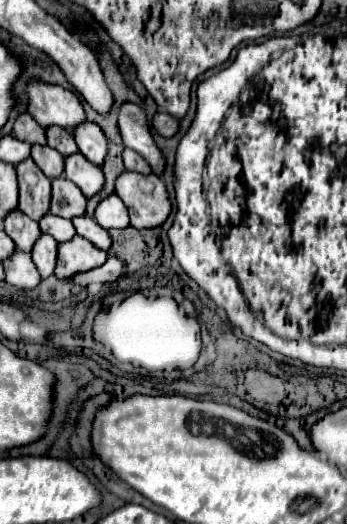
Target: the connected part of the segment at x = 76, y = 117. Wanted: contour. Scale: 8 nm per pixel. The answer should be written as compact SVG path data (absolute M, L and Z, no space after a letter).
M32 78L26 86L28 114L42 126L62 126L72 130L76 124L84 122L84 110L78 96L58 84L48 84Z

